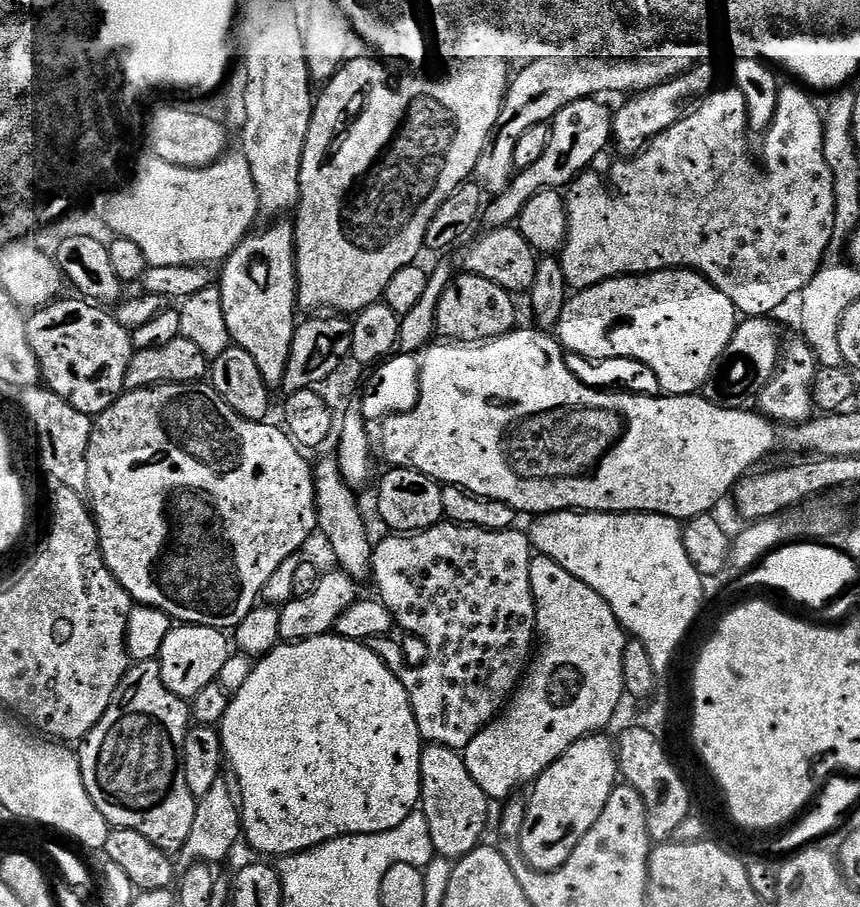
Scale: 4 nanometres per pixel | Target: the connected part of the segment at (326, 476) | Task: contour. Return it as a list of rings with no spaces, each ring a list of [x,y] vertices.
[[[333,455],[316,462],[315,504],[317,529],[330,540],[336,555],[336,565],[357,584],[368,582],[372,575],[372,537],[368,534],[366,522],[358,508],[355,491],[342,478],[340,464]]]

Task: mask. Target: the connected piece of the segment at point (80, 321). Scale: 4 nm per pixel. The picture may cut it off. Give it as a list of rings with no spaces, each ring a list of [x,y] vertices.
[[[84,298],[57,299],[44,308],[33,311],[27,317],[28,341],[40,363],[40,375],[49,392],[58,394],[74,410],[89,418],[101,416],[125,391],[124,379],[133,354],[129,329],[117,322],[115,315]]]

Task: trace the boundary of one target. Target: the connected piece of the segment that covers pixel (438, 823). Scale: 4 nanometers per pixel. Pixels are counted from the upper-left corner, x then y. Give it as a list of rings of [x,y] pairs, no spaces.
[[[428,744],[420,754],[420,803],[419,807],[426,818],[426,826],[430,826],[430,842],[434,842],[437,857],[455,862],[475,848],[481,847],[484,827],[488,824],[488,795],[470,778],[470,770],[466,770],[463,755],[455,748],[447,748],[441,744]]]

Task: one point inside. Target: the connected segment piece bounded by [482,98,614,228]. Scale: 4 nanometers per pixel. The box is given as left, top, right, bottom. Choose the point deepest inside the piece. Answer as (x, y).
(579, 133)

